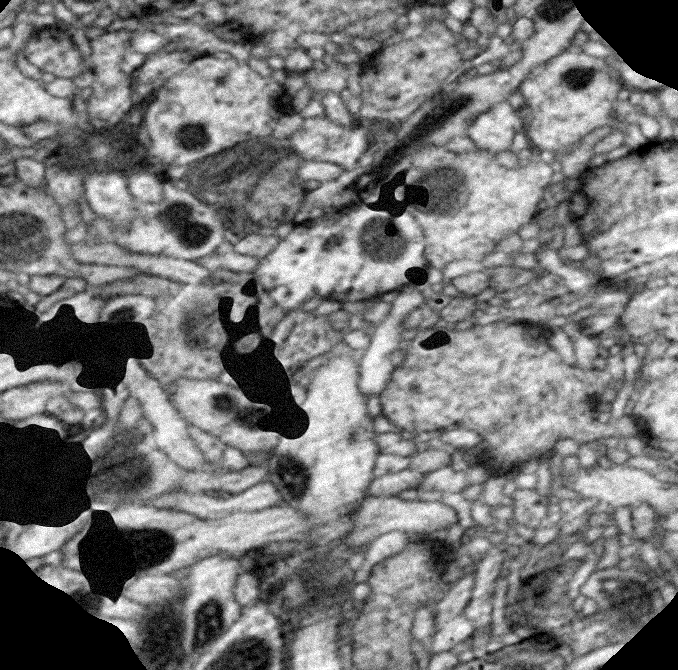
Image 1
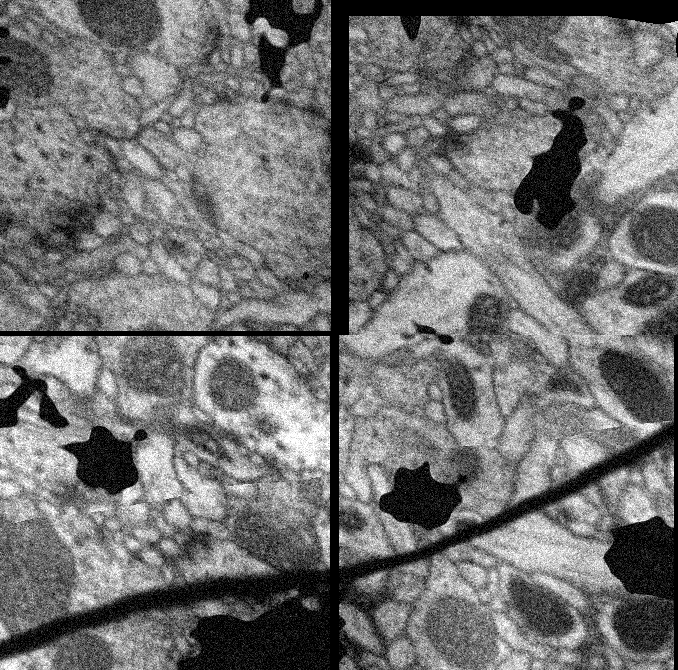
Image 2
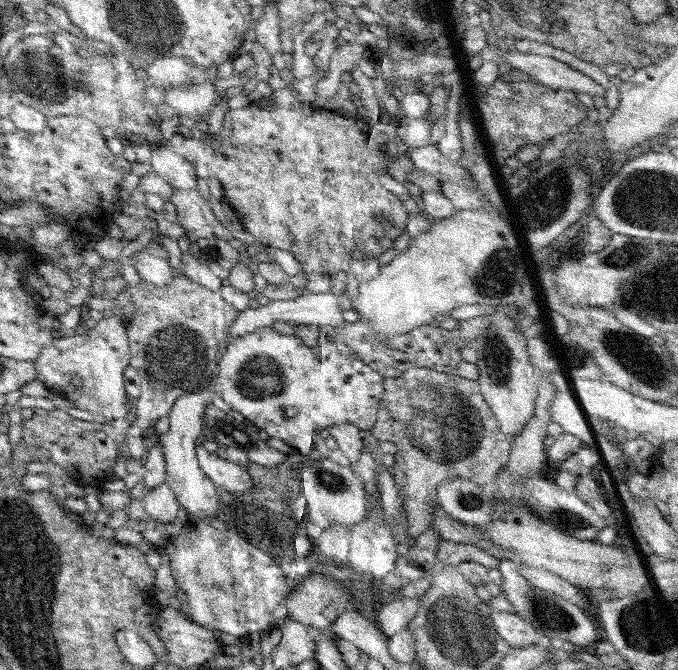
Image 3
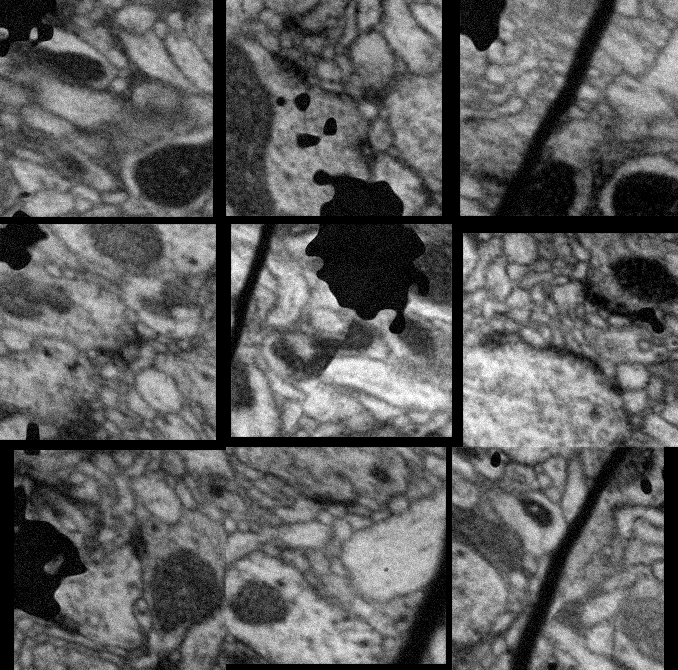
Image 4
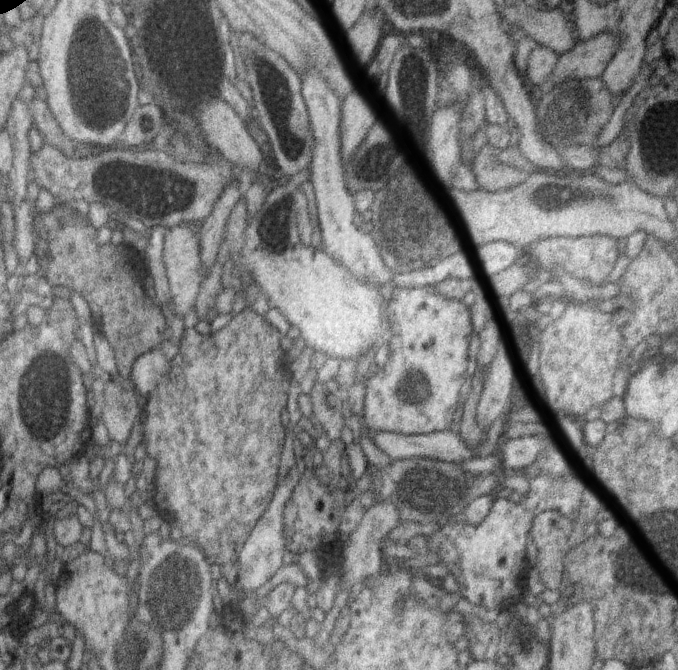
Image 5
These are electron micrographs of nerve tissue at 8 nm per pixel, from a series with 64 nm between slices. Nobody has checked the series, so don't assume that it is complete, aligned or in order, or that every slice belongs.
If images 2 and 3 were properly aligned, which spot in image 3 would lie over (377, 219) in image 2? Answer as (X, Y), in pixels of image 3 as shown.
(396, 177)

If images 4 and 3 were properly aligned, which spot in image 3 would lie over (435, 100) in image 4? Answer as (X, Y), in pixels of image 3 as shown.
(216, 549)

